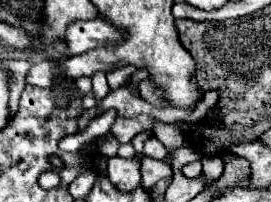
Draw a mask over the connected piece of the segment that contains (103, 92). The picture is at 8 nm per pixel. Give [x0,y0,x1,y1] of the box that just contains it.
[93,74,109,108]

